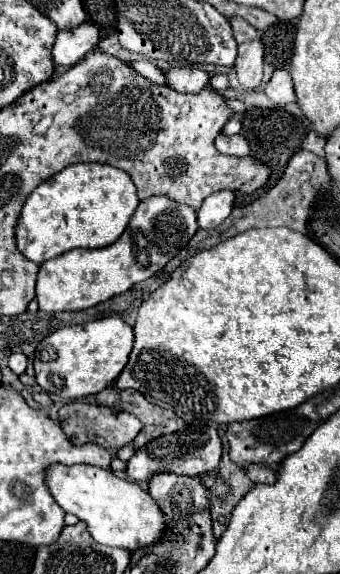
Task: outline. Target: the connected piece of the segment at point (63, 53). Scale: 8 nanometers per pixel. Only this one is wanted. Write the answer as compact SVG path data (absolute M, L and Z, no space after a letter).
M89 22L77 26L73 32L59 32L53 46L55 68L59 70L73 66L87 52L91 52L97 46L97 42L99 42L99 28Z

